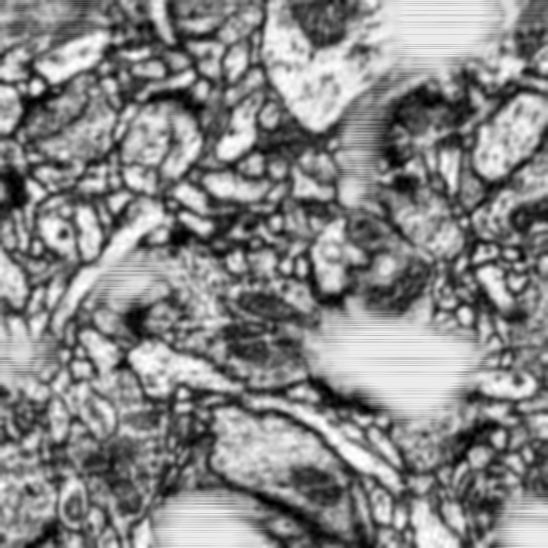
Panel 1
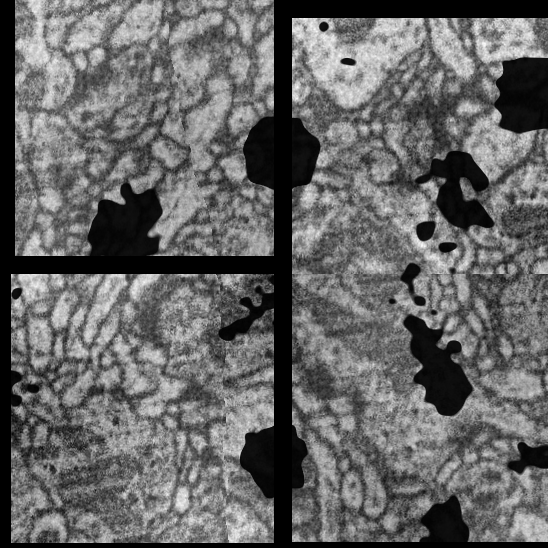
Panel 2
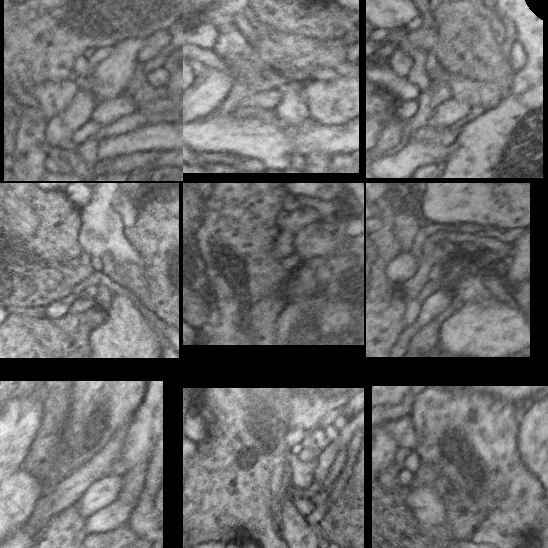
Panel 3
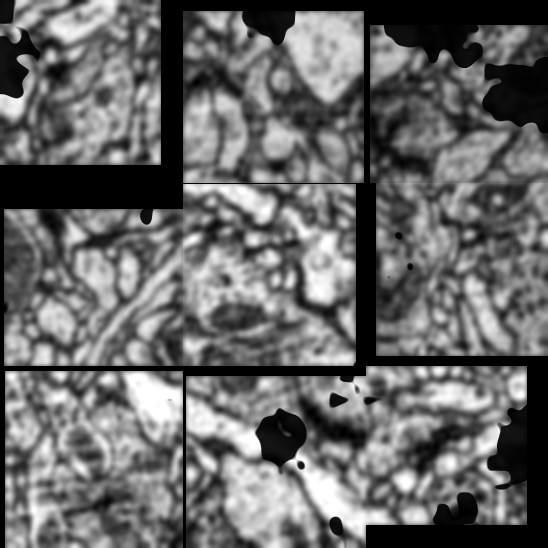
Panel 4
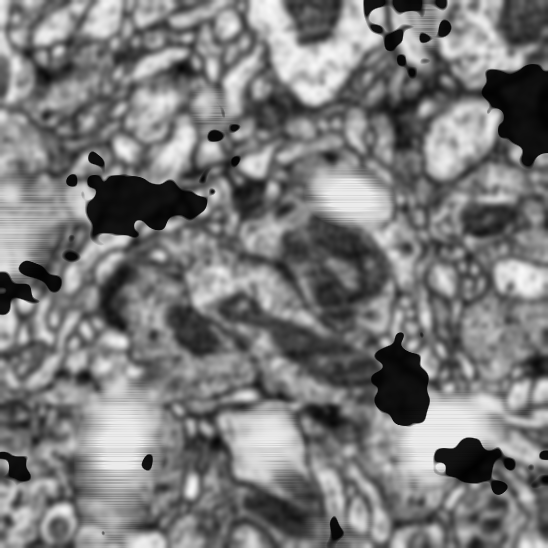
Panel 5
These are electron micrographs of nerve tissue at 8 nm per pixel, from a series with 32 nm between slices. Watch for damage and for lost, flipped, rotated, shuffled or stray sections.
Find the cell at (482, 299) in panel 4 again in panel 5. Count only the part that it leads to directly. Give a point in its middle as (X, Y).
(442, 279)

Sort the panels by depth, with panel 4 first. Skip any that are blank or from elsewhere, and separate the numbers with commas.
4, 1, 3, 2, 5

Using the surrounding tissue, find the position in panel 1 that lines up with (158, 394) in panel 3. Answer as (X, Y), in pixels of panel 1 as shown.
(322, 419)

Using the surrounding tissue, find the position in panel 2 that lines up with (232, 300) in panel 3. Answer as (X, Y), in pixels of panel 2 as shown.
(301, 308)

